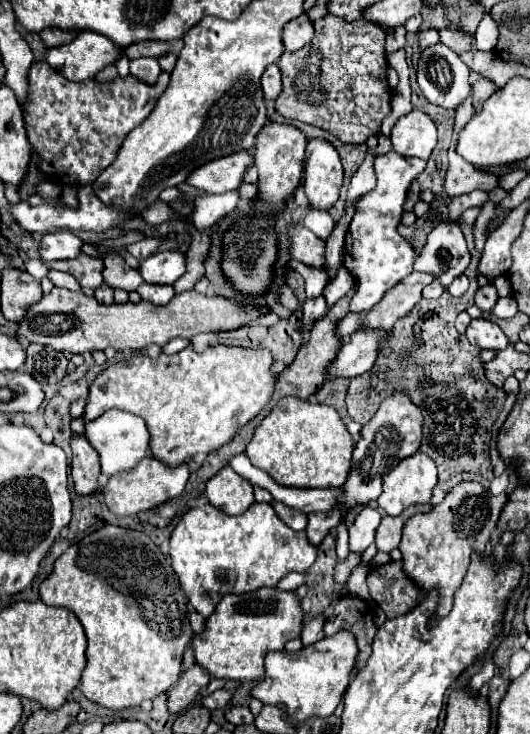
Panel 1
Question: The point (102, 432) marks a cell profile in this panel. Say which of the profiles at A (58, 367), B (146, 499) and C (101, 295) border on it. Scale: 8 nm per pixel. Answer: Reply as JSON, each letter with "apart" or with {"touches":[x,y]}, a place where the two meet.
{"A":"apart","B":{"touches":[130,468]},"C":"apart"}

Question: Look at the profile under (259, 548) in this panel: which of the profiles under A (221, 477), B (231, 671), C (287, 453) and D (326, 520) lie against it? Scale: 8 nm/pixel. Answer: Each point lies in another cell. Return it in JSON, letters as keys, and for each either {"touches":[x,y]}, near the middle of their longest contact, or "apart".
{"A":{"touches":[226,512]},"B":{"touches":[239,593]},"C":"apart","D":{"touches":[308,539]}}

